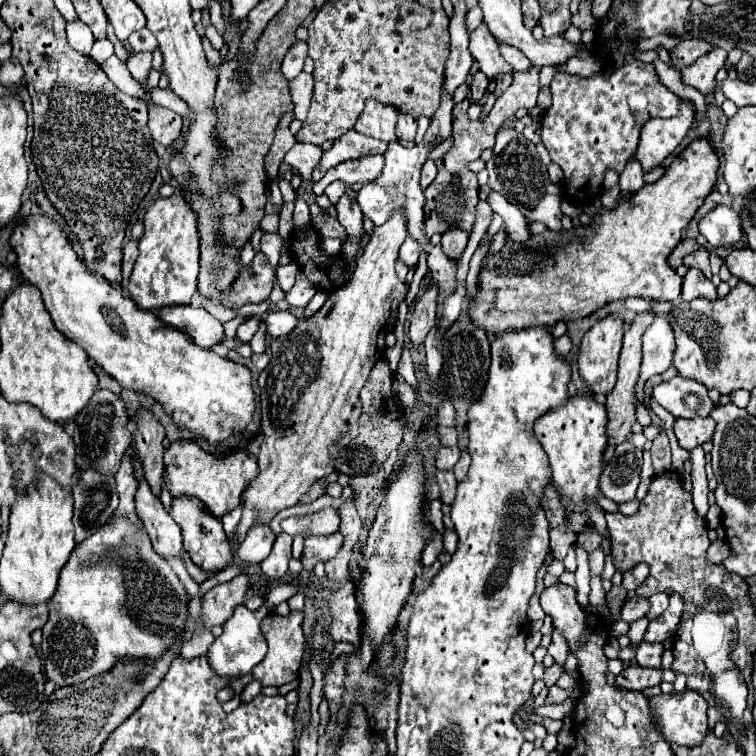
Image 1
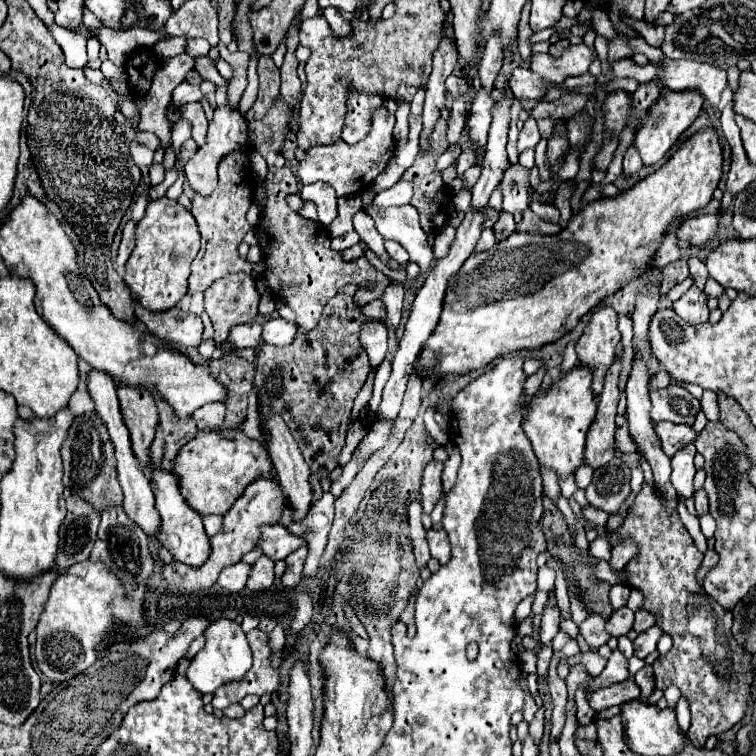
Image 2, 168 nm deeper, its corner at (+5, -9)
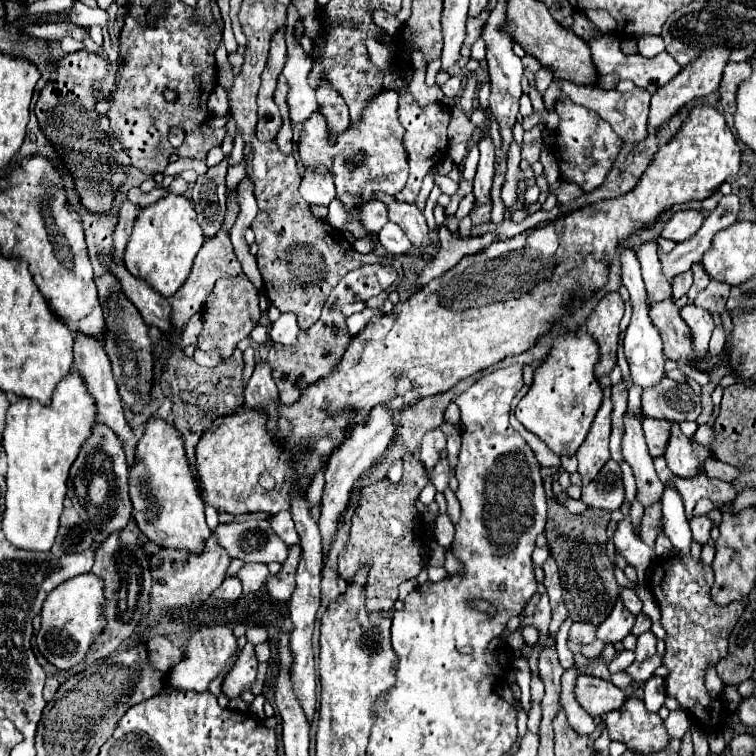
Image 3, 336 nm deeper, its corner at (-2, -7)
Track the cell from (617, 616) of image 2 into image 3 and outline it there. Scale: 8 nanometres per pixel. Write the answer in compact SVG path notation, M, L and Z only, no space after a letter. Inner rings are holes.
M621 600L615 604L613 612L609 614L609 618L597 628L597 638L607 642L607 644L613 644L613 642L619 642L623 640L631 628L635 624L635 614L631 614L623 604Z

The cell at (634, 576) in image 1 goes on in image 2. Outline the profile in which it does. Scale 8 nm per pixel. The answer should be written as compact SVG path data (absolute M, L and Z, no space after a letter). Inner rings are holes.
M612 586L610 590L610 604L614 610L626 606L626 600L630 596L630 588L628 586Z

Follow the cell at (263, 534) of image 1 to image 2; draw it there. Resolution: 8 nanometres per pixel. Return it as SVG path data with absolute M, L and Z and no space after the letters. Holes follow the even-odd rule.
M238 562L234 566L228 566L220 572L218 576L218 586L226 588L228 592L240 592L244 586L246 586L246 578L248 578L248 572L250 572L252 566L244 564L244 562Z

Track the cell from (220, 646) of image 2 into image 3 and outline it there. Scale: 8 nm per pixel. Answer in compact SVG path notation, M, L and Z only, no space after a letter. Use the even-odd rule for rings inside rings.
M217 624L215 626L201 627L199 632L195 632L189 638L187 644L187 658L183 658L173 670L171 670L171 686L181 688L181 690L195 690L195 692L207 692L209 684L225 670L225 666L239 656L239 646L237 646L237 636L233 634L230 626Z

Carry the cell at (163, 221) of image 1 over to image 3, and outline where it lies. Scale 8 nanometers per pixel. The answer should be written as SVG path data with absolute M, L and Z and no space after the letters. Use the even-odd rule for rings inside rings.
M169 194L169 196L161 198L161 200L155 202L155 204L141 208L139 218L137 218L137 222L135 222L135 228L133 228L133 234L131 234L129 242L127 242L125 268L127 268L135 278L145 280L145 282L147 282L153 290L157 290L161 296L171 298L171 296L183 286L183 282L189 278L191 266L193 266L193 260L195 260L195 254L197 254L197 250L203 246L203 242L205 242L203 228L201 228L201 224L197 222L197 212L195 212L195 208L191 206L191 202L189 202L185 196Z

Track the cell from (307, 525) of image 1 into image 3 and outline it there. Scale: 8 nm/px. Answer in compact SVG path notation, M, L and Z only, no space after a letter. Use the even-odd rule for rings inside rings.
M235 520L229 524L219 524L213 534L217 534L219 544L231 554L231 558L241 558L245 562L285 562L289 556L289 546L273 532L269 520Z

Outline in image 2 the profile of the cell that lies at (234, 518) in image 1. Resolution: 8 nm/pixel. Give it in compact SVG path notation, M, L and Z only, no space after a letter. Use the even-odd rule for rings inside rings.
M210 514L210 516L204 516L204 530L208 536L214 536L216 532L220 532L222 528L222 516L216 516L216 514Z

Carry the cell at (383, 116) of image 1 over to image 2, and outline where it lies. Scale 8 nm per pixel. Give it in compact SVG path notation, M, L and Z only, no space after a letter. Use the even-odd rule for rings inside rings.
M350 90L348 100L346 100L348 112L346 112L344 128L342 128L342 140L348 142L348 144L360 142L370 130L372 110L376 110L382 104L384 104L382 96L372 96L372 94L366 94L366 92Z

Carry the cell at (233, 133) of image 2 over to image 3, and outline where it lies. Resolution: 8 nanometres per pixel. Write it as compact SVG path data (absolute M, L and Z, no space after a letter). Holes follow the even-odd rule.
M225 156L221 164L211 166L205 174L201 174L193 186L193 206L199 214L199 224L205 230L205 238L215 234L225 218L227 164L229 156Z

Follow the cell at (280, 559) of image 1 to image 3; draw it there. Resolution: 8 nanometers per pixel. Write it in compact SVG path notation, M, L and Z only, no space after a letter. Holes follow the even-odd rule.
M245 564L239 572L239 578L243 582L243 594L251 594L257 592L259 588L265 586L267 578L269 578L269 568L267 564Z

